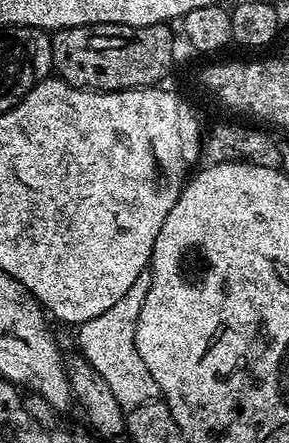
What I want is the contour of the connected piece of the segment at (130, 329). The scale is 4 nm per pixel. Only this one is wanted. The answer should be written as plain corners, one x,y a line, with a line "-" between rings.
144,272
131,283
131,291
115,303
115,307
110,307
108,311
103,311
103,315
95,315
87,323
83,323
76,330
77,345
80,356
89,362
91,367
111,387
111,395
119,399
122,407
132,407
134,405
145,405
149,401
155,401
160,398
161,392
151,379
151,371
139,359
139,351
135,347
135,327
139,323
139,311
143,307
143,299
149,290
149,273

